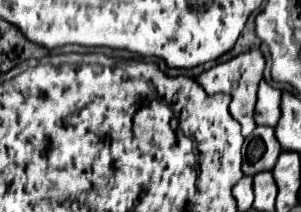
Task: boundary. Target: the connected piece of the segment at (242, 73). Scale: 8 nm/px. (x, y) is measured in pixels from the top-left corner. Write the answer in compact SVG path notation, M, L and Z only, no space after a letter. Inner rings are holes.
M251 50L251 52L245 52L245 54L239 54L223 64L217 64L205 72L201 72L197 76L197 82L203 86L203 90L207 94L217 94L217 92L227 92L231 96L235 96L231 100L231 106L229 106L229 112L231 116L243 126L241 134L243 136L249 136L253 130L255 130L255 120L253 120L253 110L255 110L255 102L257 102L257 86L263 78L263 70L265 70L265 58L259 50Z

